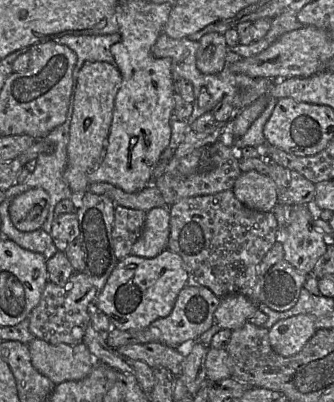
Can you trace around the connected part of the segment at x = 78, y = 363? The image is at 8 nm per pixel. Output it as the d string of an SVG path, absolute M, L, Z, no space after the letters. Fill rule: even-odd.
M34 338L28 348L33 367L55 385L82 380L95 365L95 359L84 343L50 344Z

